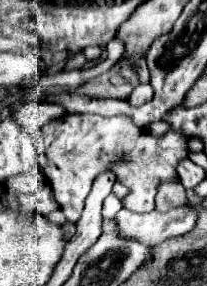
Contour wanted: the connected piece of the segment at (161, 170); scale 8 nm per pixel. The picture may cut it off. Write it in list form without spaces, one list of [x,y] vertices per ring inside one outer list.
[[[67,113],[67,115],[47,123],[45,127],[42,127],[41,132],[42,138],[34,139],[28,133],[24,134],[23,131],[17,131],[17,137],[25,139],[21,143],[21,147],[23,147],[21,149],[21,159],[23,159],[25,152],[42,155],[42,160],[44,160],[43,171],[45,171],[45,175],[49,179],[55,201],[59,203],[61,211],[65,213],[67,221],[71,221],[71,223],[79,221],[85,197],[91,191],[91,183],[103,171],[115,171],[117,181],[123,183],[129,189],[129,195],[121,199],[125,209],[129,209],[133,213],[149,213],[149,211],[153,211],[155,209],[155,195],[157,195],[159,185],[165,183],[165,181],[179,183],[179,175],[175,173],[175,167],[179,165],[181,159],[185,159],[189,155],[187,137],[183,137],[179,131],[171,129],[163,137],[153,137],[151,133],[143,133],[143,129],[137,127],[129,117],[109,117],[109,119],[105,119],[105,117],[99,117],[99,115],[79,115],[79,113],[71,115],[71,113]]]

